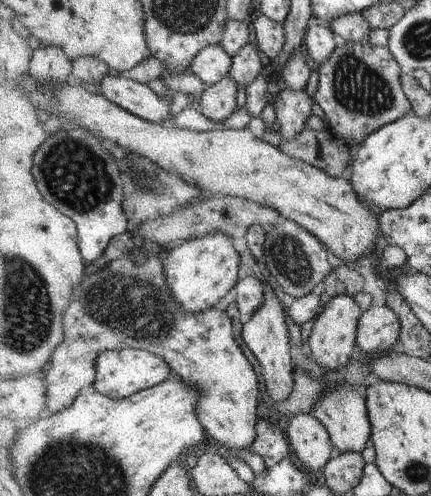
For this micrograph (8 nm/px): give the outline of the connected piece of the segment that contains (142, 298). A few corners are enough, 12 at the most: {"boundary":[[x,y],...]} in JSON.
{"boundary":[[165,262],[86,275],[46,376],[47,413],[145,349],[201,391],[207,432],[257,437],[259,381],[229,313],[187,313]]}

